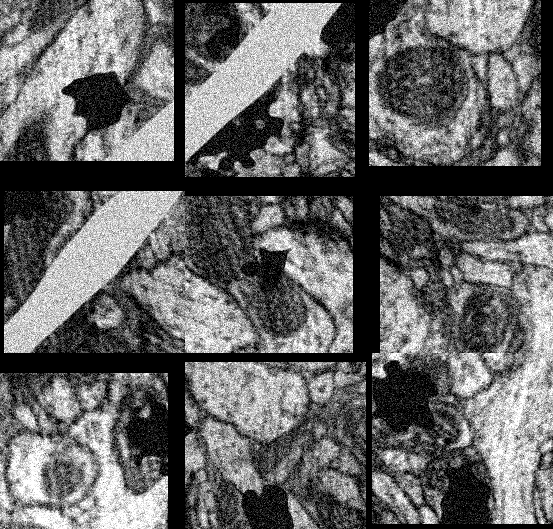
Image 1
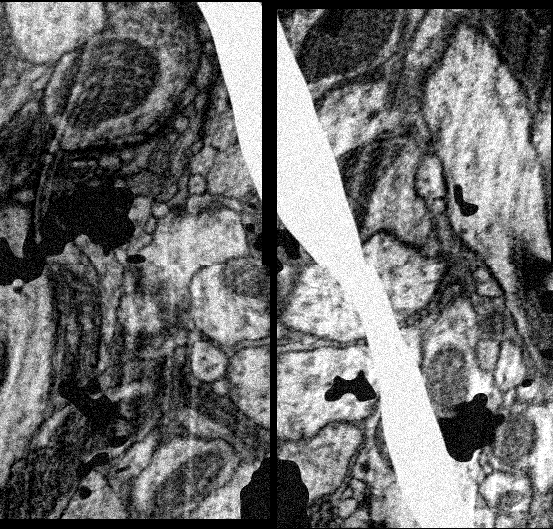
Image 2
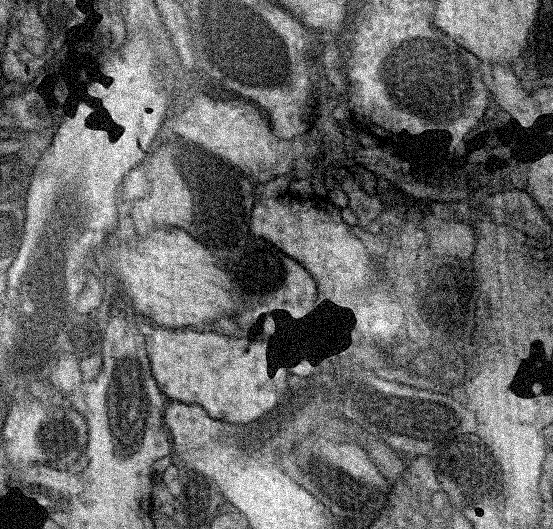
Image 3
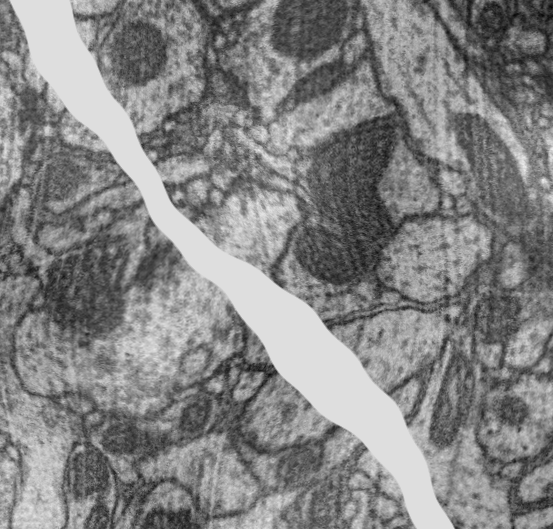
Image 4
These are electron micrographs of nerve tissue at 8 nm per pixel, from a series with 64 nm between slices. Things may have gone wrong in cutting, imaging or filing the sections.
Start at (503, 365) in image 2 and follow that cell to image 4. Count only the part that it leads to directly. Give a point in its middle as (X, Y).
(526, 347)

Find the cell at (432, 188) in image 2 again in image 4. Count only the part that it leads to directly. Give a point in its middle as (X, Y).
(452, 182)

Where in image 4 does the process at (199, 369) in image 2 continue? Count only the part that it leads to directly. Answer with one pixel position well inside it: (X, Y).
(247, 385)

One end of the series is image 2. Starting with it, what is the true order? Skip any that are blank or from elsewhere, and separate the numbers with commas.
2, 3, 1, 4

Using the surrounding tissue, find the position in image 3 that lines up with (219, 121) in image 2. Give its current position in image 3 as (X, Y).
(298, 107)

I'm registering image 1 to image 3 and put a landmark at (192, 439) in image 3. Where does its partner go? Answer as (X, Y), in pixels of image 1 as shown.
(224, 453)

